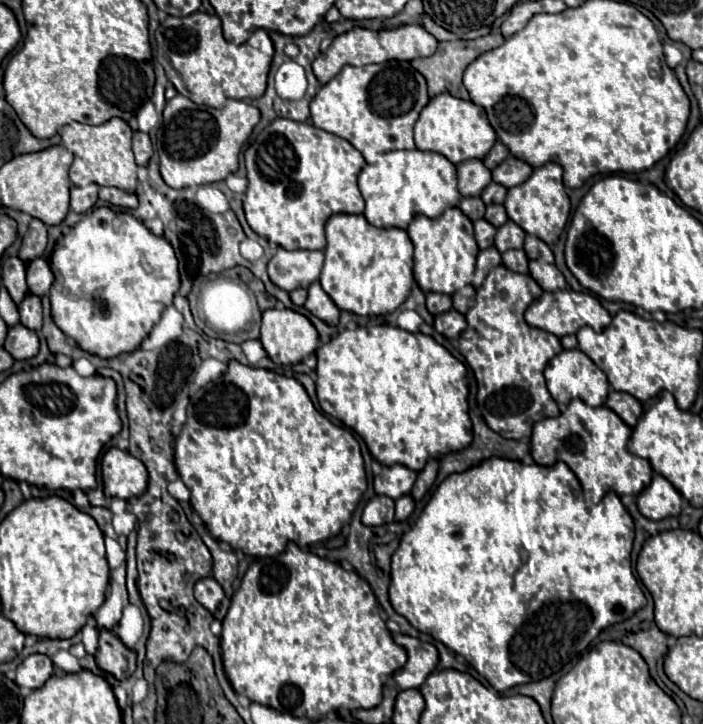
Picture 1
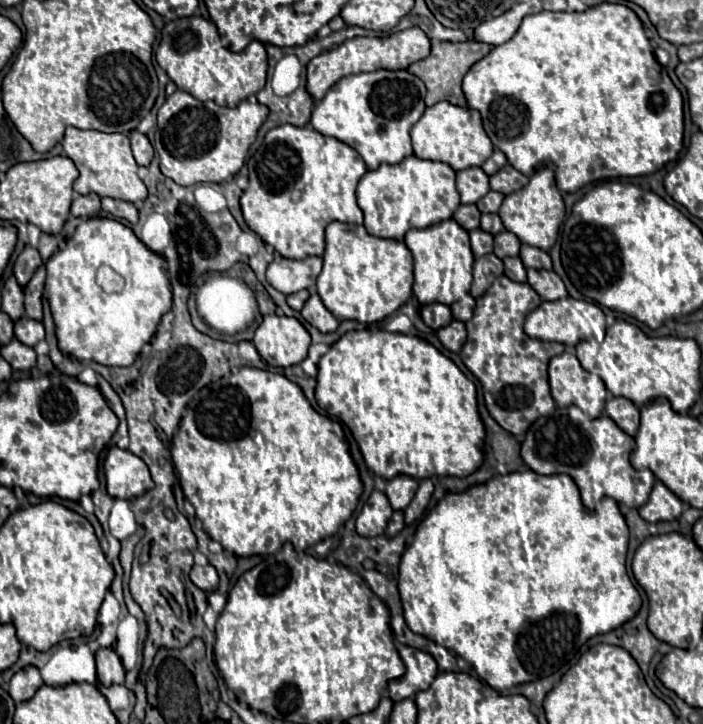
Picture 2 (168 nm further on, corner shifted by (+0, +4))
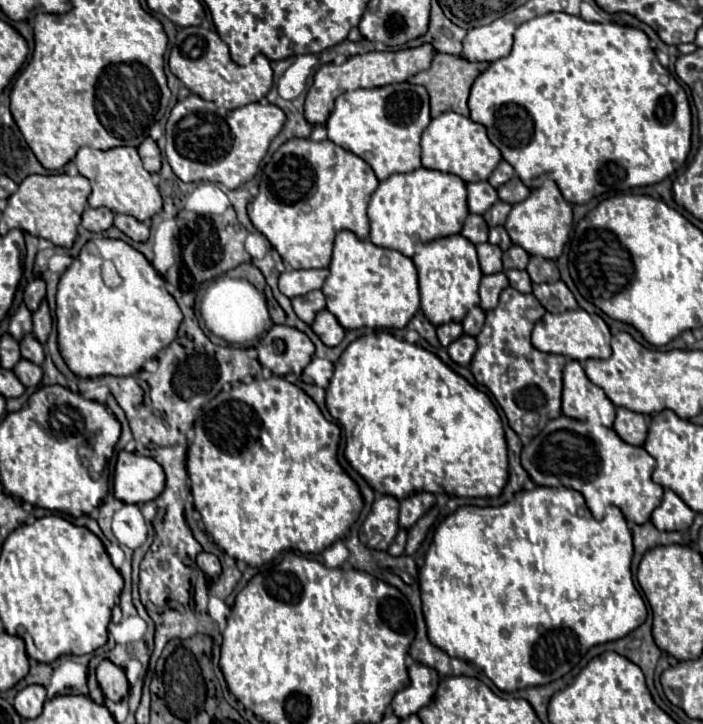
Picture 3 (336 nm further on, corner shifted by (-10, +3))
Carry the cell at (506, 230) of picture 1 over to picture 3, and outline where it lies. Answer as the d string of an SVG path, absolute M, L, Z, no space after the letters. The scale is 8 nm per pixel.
M512 245L502 255L502 263L504 263L504 269L506 271L508 269L526 269L528 259L530 259L530 255L520 245Z

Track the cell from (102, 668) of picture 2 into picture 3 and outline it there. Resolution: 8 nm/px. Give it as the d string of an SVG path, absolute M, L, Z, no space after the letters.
M102 659L102 663L96 669L96 675L98 675L98 683L104 691L104 697L108 697L112 701L120 701L128 695L130 685L128 685L126 673L122 667L114 665L110 659Z

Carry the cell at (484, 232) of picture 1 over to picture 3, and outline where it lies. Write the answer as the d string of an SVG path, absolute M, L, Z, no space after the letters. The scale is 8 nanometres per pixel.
M478 243L476 249L478 249L482 273L496 273L498 269L502 269L502 249L498 245Z

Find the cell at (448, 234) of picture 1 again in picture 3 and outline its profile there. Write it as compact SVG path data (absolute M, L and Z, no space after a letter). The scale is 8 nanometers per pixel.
M448 235L428 243L418 245L416 255L412 257L418 269L422 311L434 323L442 325L446 321L462 321L462 317L478 305L478 287L482 279L482 269L478 265L476 245L462 235Z

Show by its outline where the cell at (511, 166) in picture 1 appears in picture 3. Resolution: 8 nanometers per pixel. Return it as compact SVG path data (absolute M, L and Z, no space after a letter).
M512 177L510 181L506 181L500 189L498 189L498 197L502 201L510 201L510 205L518 203L518 201L524 201L526 197L530 195L530 189L518 179L518 177Z

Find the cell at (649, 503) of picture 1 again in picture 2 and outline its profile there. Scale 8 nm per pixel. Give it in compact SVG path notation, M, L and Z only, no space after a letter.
M656 482L648 502L638 512L644 520L648 520L652 524L664 522L664 520L674 520L682 514L682 500L676 494L672 494L662 482Z

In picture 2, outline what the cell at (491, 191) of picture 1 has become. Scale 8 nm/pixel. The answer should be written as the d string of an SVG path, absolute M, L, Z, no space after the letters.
M490 190L482 200L476 202L476 206L480 208L482 214L484 214L484 212L498 212L502 200L504 200L504 194L500 194L500 192L492 192L492 190Z

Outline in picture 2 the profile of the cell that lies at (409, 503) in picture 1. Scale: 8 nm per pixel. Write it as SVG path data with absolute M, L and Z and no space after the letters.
M394 512L394 514L392 514L392 520L388 522L388 528L386 528L384 534L386 534L388 538L394 538L402 528L404 528L404 516L402 516L402 512Z

